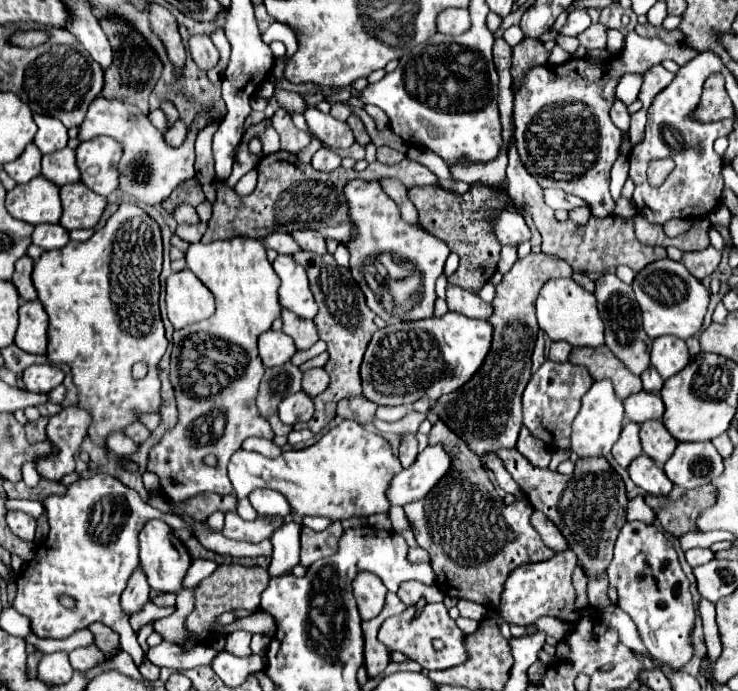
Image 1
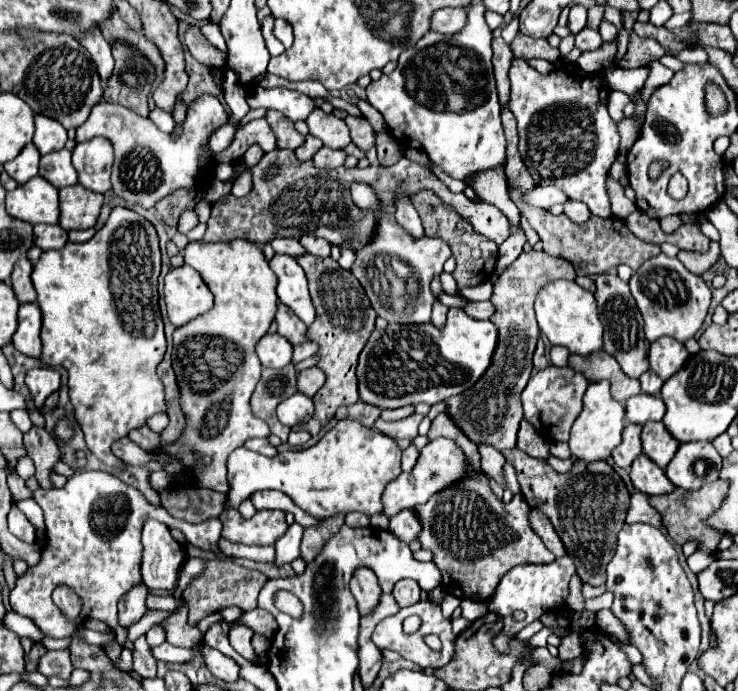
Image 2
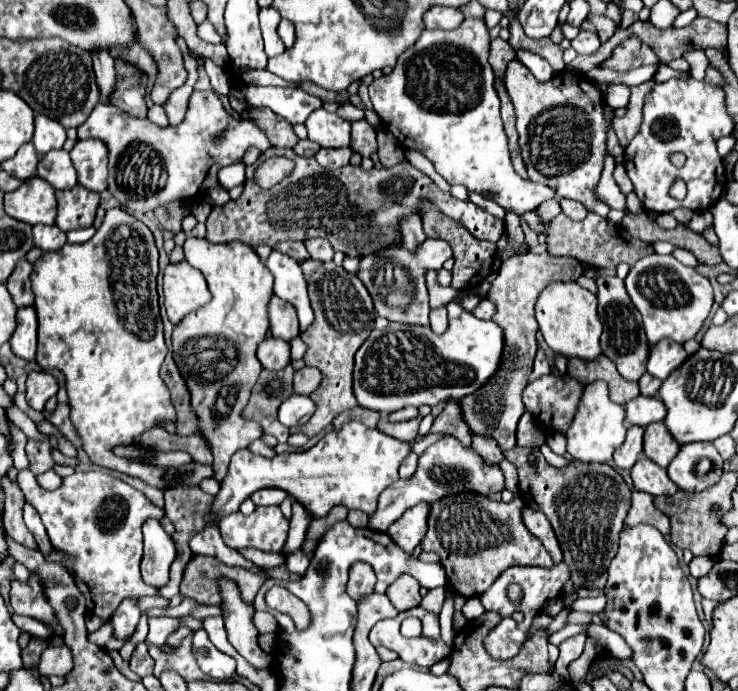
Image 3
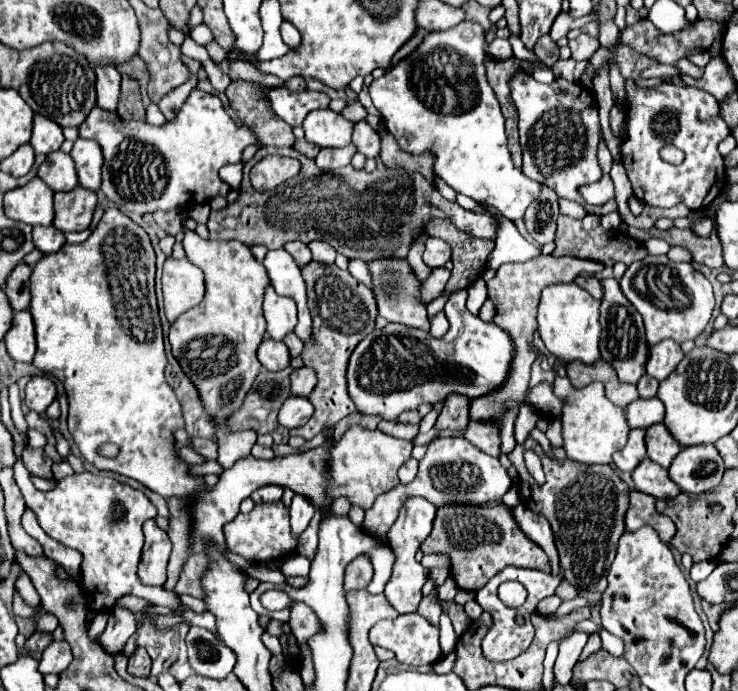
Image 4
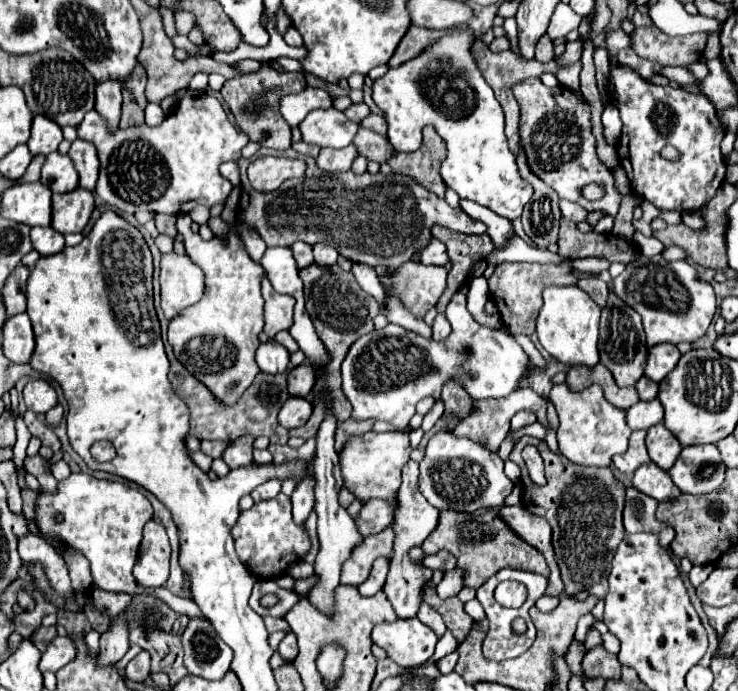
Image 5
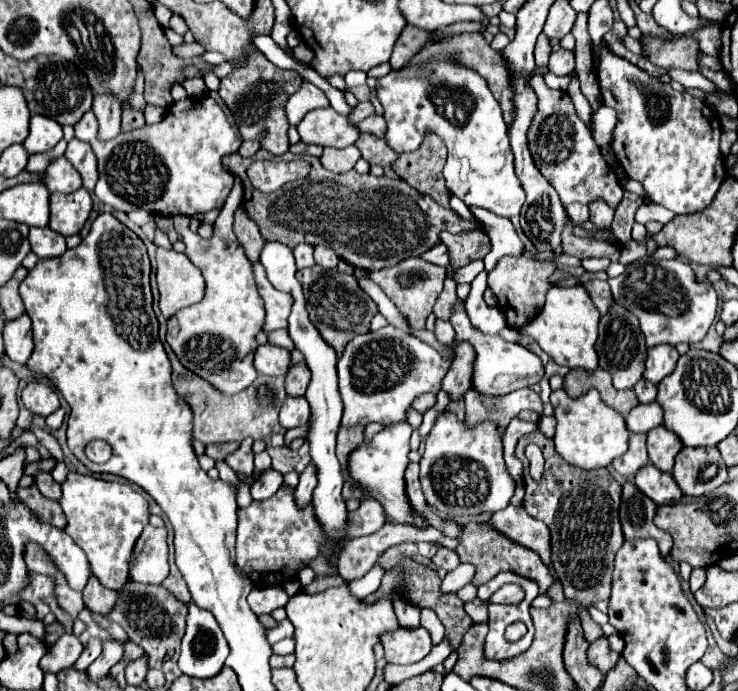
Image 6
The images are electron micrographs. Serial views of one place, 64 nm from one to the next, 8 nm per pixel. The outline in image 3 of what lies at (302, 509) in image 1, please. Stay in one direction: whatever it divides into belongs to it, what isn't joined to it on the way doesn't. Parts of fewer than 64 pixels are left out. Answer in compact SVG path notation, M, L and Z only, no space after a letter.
M346 422L340 430L330 430L316 446L304 452L284 452L274 458L238 450L232 456L228 474L212 504L212 522L220 516L239 511L240 504L254 492L279 488L300 502L314 518L326 516L334 506L362 510L374 514L378 496L384 488L398 480L400 462L408 456L410 446L380 430L370 430L360 422Z

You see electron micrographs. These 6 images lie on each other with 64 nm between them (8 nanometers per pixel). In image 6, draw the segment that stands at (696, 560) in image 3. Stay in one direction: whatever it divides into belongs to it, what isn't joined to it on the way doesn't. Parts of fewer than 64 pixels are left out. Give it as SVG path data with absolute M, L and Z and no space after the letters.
M694 568L690 574L690 590L696 592L706 582L706 568Z

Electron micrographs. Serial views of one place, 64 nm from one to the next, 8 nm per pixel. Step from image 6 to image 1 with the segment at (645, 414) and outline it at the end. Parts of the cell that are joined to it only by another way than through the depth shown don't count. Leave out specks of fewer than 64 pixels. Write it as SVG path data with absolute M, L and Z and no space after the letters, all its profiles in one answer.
M638 392L624 400L624 412L626 418L632 422L646 422L646 420L660 420L664 414L664 402L654 392Z

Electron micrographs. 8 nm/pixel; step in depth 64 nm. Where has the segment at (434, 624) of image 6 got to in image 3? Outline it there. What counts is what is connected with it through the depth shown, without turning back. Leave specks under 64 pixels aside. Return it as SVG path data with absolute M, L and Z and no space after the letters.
M432 588L432 590L428 590L428 594L422 598L422 606L424 606L426 610L438 614L440 608L442 608L444 598L446 598L446 590L444 590L444 588Z

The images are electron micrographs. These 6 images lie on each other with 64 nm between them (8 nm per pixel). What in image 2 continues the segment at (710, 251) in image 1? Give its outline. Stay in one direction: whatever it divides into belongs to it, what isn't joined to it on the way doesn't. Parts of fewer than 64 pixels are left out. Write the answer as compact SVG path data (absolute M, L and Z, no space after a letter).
M710 242L710 250L706 250L704 254L696 254L696 252L680 252L678 260L696 276L702 276L706 270L710 270L720 258L720 246L718 242Z

